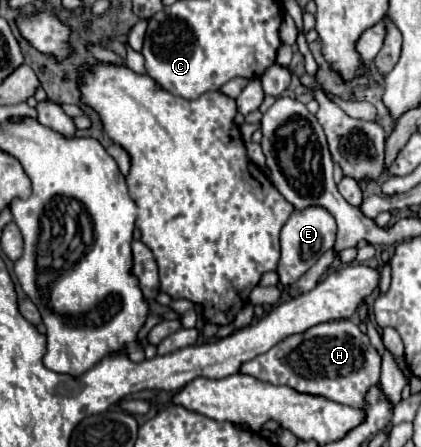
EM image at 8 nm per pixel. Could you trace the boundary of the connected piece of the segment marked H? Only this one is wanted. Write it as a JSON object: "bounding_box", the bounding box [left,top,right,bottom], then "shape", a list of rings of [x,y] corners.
{"bounding_box":[241,320,381,408],"shape":[[[335,320],[317,324],[303,334],[295,334],[273,346],[269,352],[245,362],[241,372],[271,384],[285,384],[299,392],[325,396],[347,404],[351,408],[365,406],[363,396],[369,386],[379,382],[381,354],[371,346],[369,336],[363,334],[351,320]]]}

